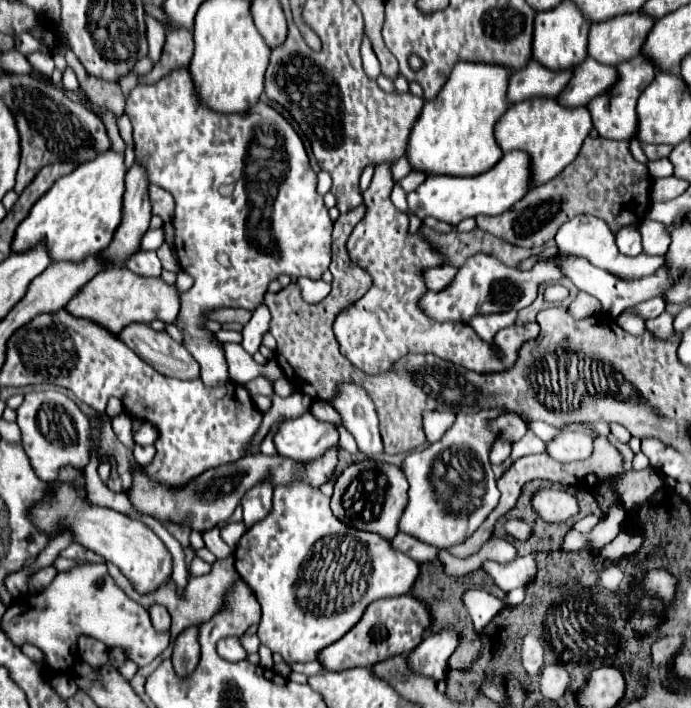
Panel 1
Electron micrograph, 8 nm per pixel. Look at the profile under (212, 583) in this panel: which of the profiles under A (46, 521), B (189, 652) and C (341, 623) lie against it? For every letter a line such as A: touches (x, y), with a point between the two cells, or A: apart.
A: touches (132, 585)
B: touches (183, 629)
C: touches (234, 566)

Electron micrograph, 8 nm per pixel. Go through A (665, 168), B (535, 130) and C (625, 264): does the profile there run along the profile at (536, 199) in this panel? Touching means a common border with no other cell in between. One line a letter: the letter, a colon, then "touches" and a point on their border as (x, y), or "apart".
A: touches (649, 171)
B: touches (564, 168)
C: touches (593, 216)

